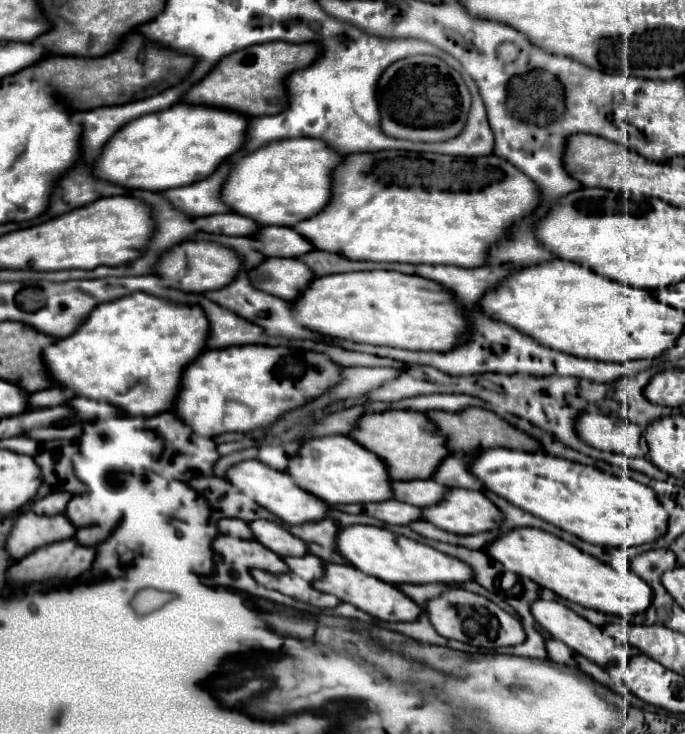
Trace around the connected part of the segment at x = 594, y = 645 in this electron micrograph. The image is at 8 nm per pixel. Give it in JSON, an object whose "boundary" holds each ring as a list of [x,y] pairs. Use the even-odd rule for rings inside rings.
{"boundary":[[[536,600],[536,602],[532,604],[532,614],[534,614],[534,618],[542,624],[542,628],[552,634],[552,638],[564,642],[566,646],[570,646],[572,650],[576,650],[576,652],[582,654],[584,658],[596,662],[598,666],[604,666],[604,668],[606,668],[606,666],[618,664],[618,662],[624,662],[624,664],[626,664],[626,662],[636,654],[636,650],[624,650],[624,648],[620,648],[610,636],[606,636],[606,634],[602,632],[602,628],[590,624],[586,618],[578,616],[574,610],[566,608],[566,606],[560,604],[560,602]]]}

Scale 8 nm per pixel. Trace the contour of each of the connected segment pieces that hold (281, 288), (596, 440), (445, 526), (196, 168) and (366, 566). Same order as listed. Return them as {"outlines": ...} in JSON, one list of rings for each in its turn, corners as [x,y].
{"outlines":[[[[268,258],[250,272],[256,288],[268,290],[284,300],[296,300],[314,280],[312,270],[298,258]]],[[[582,414],[576,420],[578,436],[598,450],[620,452],[628,458],[640,458],[646,454],[642,444],[642,428],[626,418],[604,414]]],[[[452,488],[440,504],[422,512],[424,520],[452,534],[480,534],[504,522],[504,514],[484,492],[466,488]]],[[[176,104],[172,108],[152,112],[128,122],[118,130],[110,142],[104,146],[102,156],[96,164],[96,176],[130,190],[170,190],[194,184],[208,178],[228,156],[244,146],[244,130],[248,130],[250,118],[240,118],[240,114],[228,114],[226,110],[208,110],[206,106]]],[[[348,526],[336,538],[338,552],[358,570],[376,576],[390,584],[464,584],[472,580],[472,568],[458,558],[452,558],[428,544],[414,542],[376,526]]]]}

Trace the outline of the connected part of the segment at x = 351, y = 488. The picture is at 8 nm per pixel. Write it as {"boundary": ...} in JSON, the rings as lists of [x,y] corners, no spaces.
{"boundary":[[[324,436],[304,442],[286,472],[304,490],[328,502],[332,509],[336,505],[384,502],[394,498],[394,494],[388,494],[392,492],[392,478],[384,460],[348,436]]]}

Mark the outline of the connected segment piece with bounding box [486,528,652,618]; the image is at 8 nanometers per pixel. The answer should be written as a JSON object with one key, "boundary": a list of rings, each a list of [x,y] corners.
{"boundary":[[[538,528],[510,530],[508,534],[492,542],[486,548],[486,552],[496,562],[504,564],[506,570],[516,572],[524,578],[532,578],[542,588],[548,588],[570,602],[604,614],[618,614],[622,618],[636,616],[646,612],[652,602],[652,588],[634,572],[620,574],[612,566],[600,562],[598,558],[584,554],[570,542]]]}

